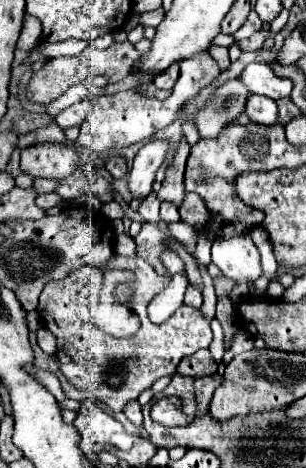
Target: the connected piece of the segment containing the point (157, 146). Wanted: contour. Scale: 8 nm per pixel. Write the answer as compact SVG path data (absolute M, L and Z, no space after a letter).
M151 141L139 149L139 153L135 155L135 161L133 161L133 169L129 173L131 197L137 197L143 201L151 193L153 181L155 181L155 171L163 163L165 151L167 151L165 141Z

